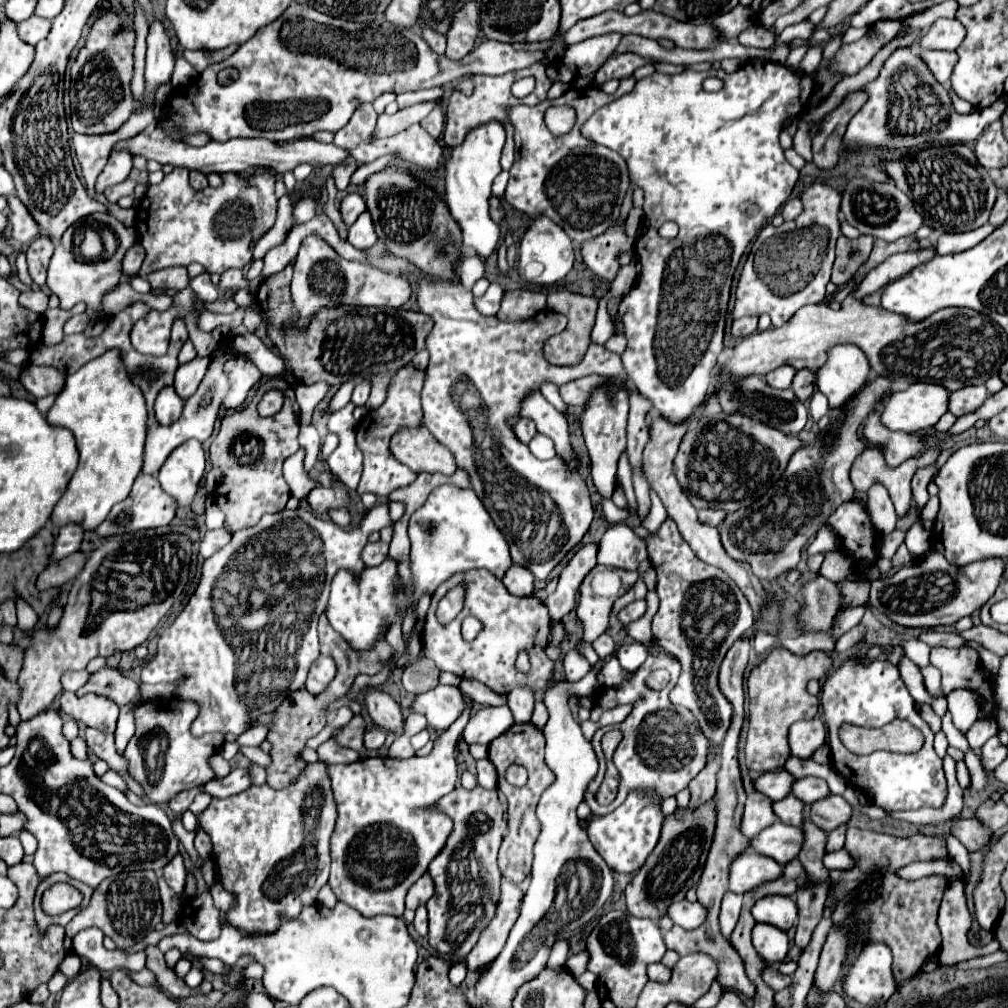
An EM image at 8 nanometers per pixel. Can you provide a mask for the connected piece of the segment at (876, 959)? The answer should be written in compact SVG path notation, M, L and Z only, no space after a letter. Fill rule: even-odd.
M867 943L851 969L841 975L841 985L847 997L863 1005L885 1005L897 989L891 973L891 949L885 943Z

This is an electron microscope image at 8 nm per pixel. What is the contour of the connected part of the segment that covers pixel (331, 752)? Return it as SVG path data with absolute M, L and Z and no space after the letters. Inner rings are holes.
M333 739L321 743L317 747L317 753L319 753L319 759L325 761L327 765L333 764L349 764L359 759L359 754L349 747L343 747L339 743L335 743Z

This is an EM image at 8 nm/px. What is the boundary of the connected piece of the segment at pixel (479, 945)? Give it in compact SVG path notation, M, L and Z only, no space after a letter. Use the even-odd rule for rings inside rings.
M503 879L497 911L493 919L489 921L489 925L483 929L471 953L465 957L465 965L469 971L479 971L481 967L489 965L499 955L499 949L503 949L509 937L509 931L519 917L521 899L523 899L523 893L517 885Z

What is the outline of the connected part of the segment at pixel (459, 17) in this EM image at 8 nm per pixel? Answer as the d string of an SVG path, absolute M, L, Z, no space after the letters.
M467 1L453 15L453 25L447 33L447 57L453 61L461 61L475 45L475 37L479 35L479 5L475 1Z

